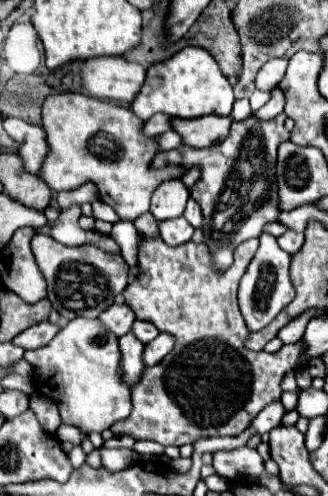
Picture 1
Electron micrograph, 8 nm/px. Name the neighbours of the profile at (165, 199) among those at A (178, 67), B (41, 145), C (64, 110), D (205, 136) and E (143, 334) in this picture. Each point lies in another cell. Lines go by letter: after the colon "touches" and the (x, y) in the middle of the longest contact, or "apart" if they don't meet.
A: apart
B: apart
C: touches (157, 187)
D: apart
E: apart

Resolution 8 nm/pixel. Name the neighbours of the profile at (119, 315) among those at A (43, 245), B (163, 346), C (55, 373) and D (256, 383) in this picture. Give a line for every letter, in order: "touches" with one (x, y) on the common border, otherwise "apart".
A: touches (107, 308)
B: apart
C: touches (107, 328)
D: touches (129, 307)

